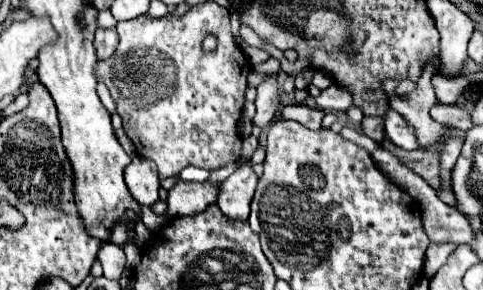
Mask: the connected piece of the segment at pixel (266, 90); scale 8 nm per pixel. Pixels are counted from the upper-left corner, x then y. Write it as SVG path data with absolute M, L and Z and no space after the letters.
M271 77L267 81L261 83L261 87L257 87L257 99L255 99L255 107L257 113L253 117L253 125L257 127L267 127L271 125L271 121L277 115L279 109L279 95L277 95L277 79Z

